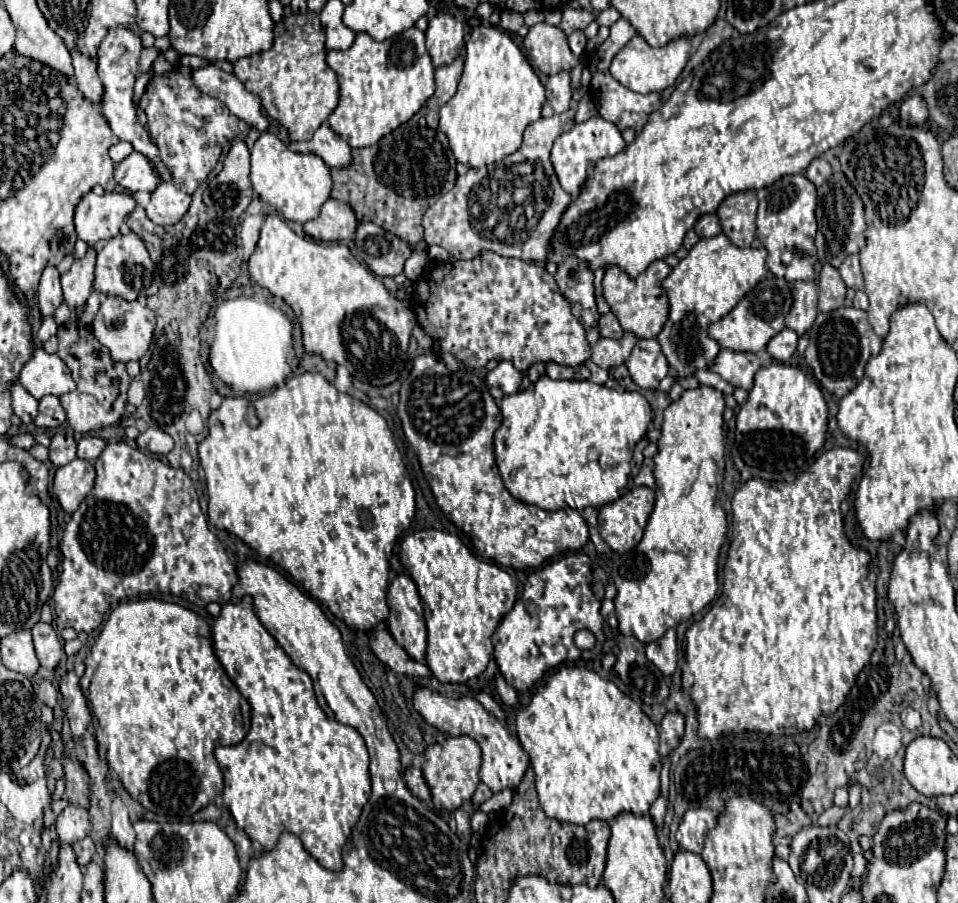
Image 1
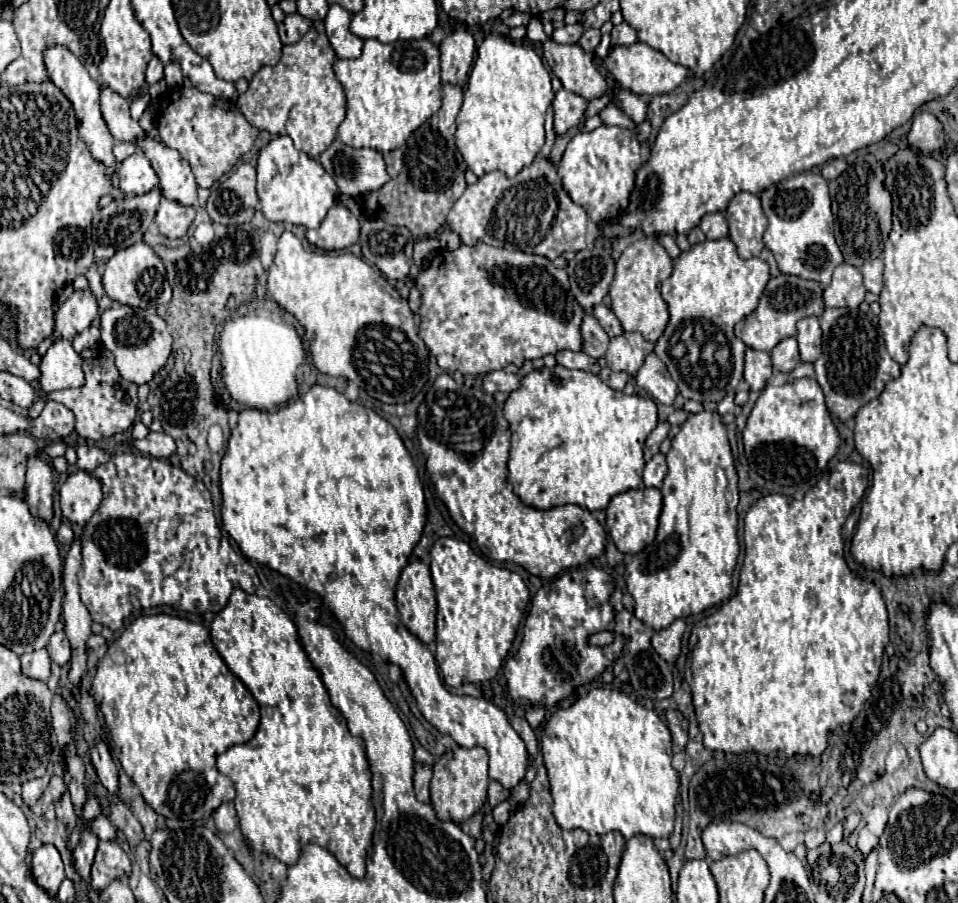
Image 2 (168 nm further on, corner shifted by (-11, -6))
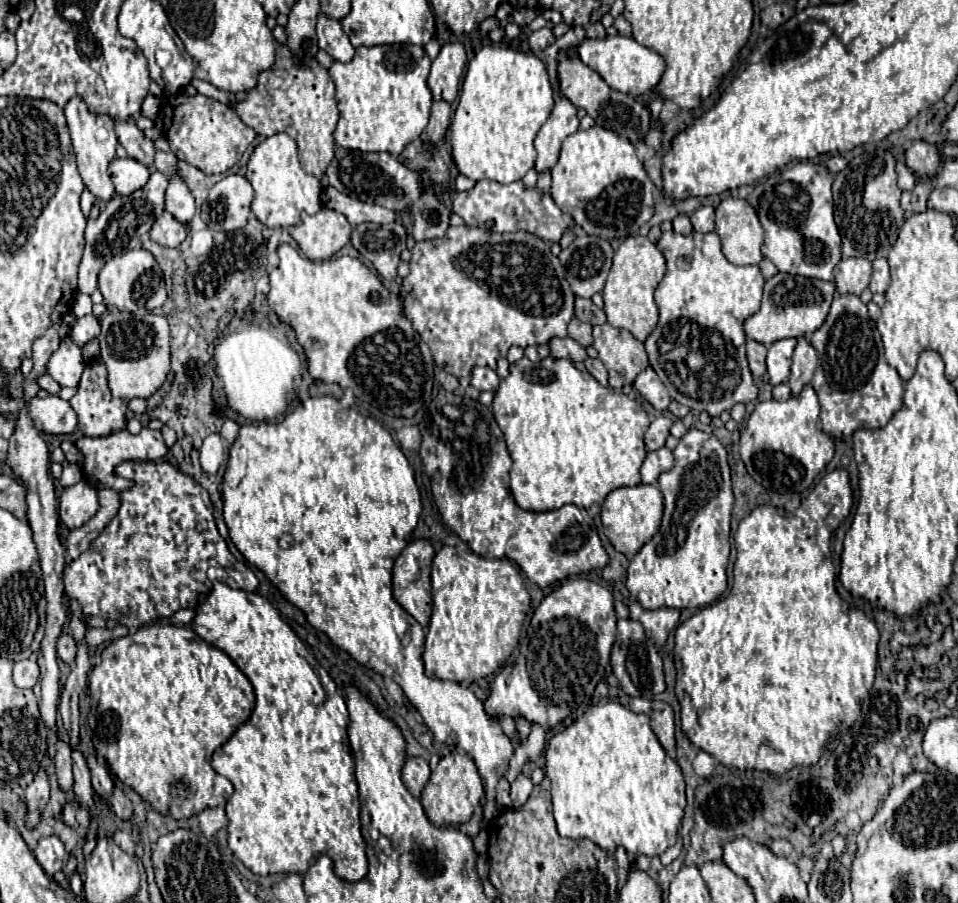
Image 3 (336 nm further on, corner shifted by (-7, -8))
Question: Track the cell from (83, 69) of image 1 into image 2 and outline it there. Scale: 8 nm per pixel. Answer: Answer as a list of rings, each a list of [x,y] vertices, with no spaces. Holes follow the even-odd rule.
[[[100,85],[100,109],[114,139],[134,143],[136,135],[144,135],[142,127],[130,117],[130,101],[106,85]]]

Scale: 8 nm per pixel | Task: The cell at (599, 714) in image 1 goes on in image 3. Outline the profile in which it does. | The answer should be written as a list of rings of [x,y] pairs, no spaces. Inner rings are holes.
[[[616,701],[592,705],[574,725],[556,733],[546,749],[546,777],[552,781],[552,803],[558,833],[568,839],[590,839],[600,849],[624,847],[630,855],[662,855],[676,843],[686,807],[686,785],[680,767],[666,757],[650,729],[648,715],[638,715]]]

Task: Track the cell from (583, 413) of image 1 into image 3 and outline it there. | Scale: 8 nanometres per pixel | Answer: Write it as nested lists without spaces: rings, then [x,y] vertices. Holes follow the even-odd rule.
[[[548,355],[536,363],[528,357],[512,363],[508,377],[500,381],[494,393],[492,413],[504,433],[514,463],[510,491],[526,511],[552,511],[566,503],[588,509],[594,503],[602,503],[612,489],[640,483],[640,465],[646,457],[644,431],[650,425],[648,415],[636,401],[612,387],[602,387],[588,371],[578,371],[568,359]]]

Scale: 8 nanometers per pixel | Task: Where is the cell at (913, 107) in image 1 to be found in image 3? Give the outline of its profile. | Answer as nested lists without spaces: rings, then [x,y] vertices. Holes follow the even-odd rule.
[[[914,141],[912,147],[906,151],[906,165],[920,177],[934,177],[942,165],[942,157],[934,145]]]

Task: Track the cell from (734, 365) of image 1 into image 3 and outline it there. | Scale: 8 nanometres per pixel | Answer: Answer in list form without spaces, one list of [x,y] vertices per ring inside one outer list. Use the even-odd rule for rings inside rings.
[[[750,339],[746,347],[748,347],[750,371],[752,371],[752,375],[758,379],[758,377],[762,377],[764,371],[766,371],[766,351],[768,351],[768,347],[762,345],[762,343],[758,343],[758,341],[754,341],[754,339]]]

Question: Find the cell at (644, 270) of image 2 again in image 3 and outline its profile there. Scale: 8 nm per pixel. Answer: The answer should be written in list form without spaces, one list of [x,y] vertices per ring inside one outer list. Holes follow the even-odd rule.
[[[642,235],[628,237],[614,253],[614,263],[602,291],[604,313],[608,317],[608,323],[614,327],[628,329],[638,341],[644,341],[658,323],[658,307],[652,295],[658,283],[662,281],[664,271],[666,271],[664,255],[652,241],[648,241],[648,237]]]

